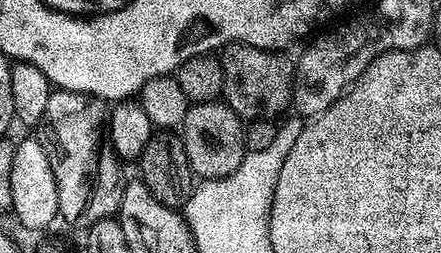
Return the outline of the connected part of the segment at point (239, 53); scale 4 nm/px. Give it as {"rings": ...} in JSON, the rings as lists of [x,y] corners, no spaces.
{"rings":[[[235,43],[221,50],[220,60],[224,81],[228,81],[222,84],[222,97],[232,112],[242,111],[243,122],[256,121],[256,115],[262,116],[262,111],[266,111],[266,119],[276,119],[276,109],[280,111],[282,103],[292,103],[284,101],[292,99],[286,91],[294,91],[294,79],[288,79],[291,58],[285,52]]]}

